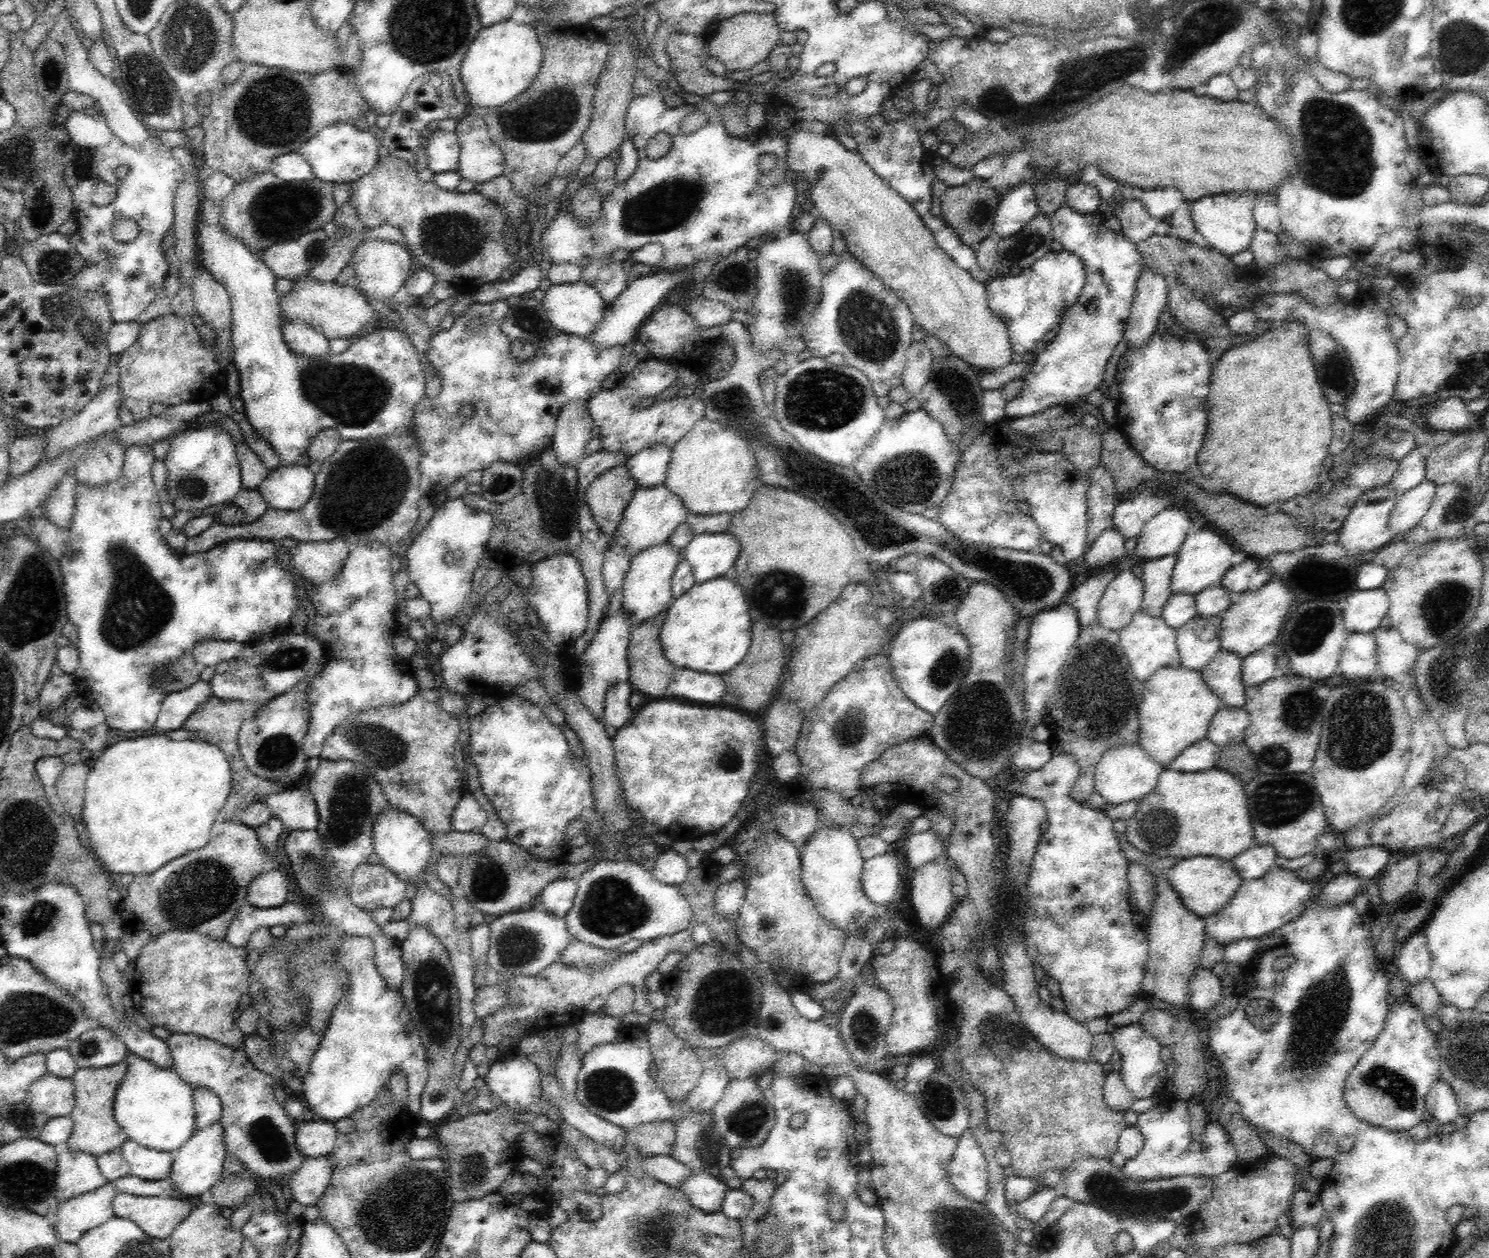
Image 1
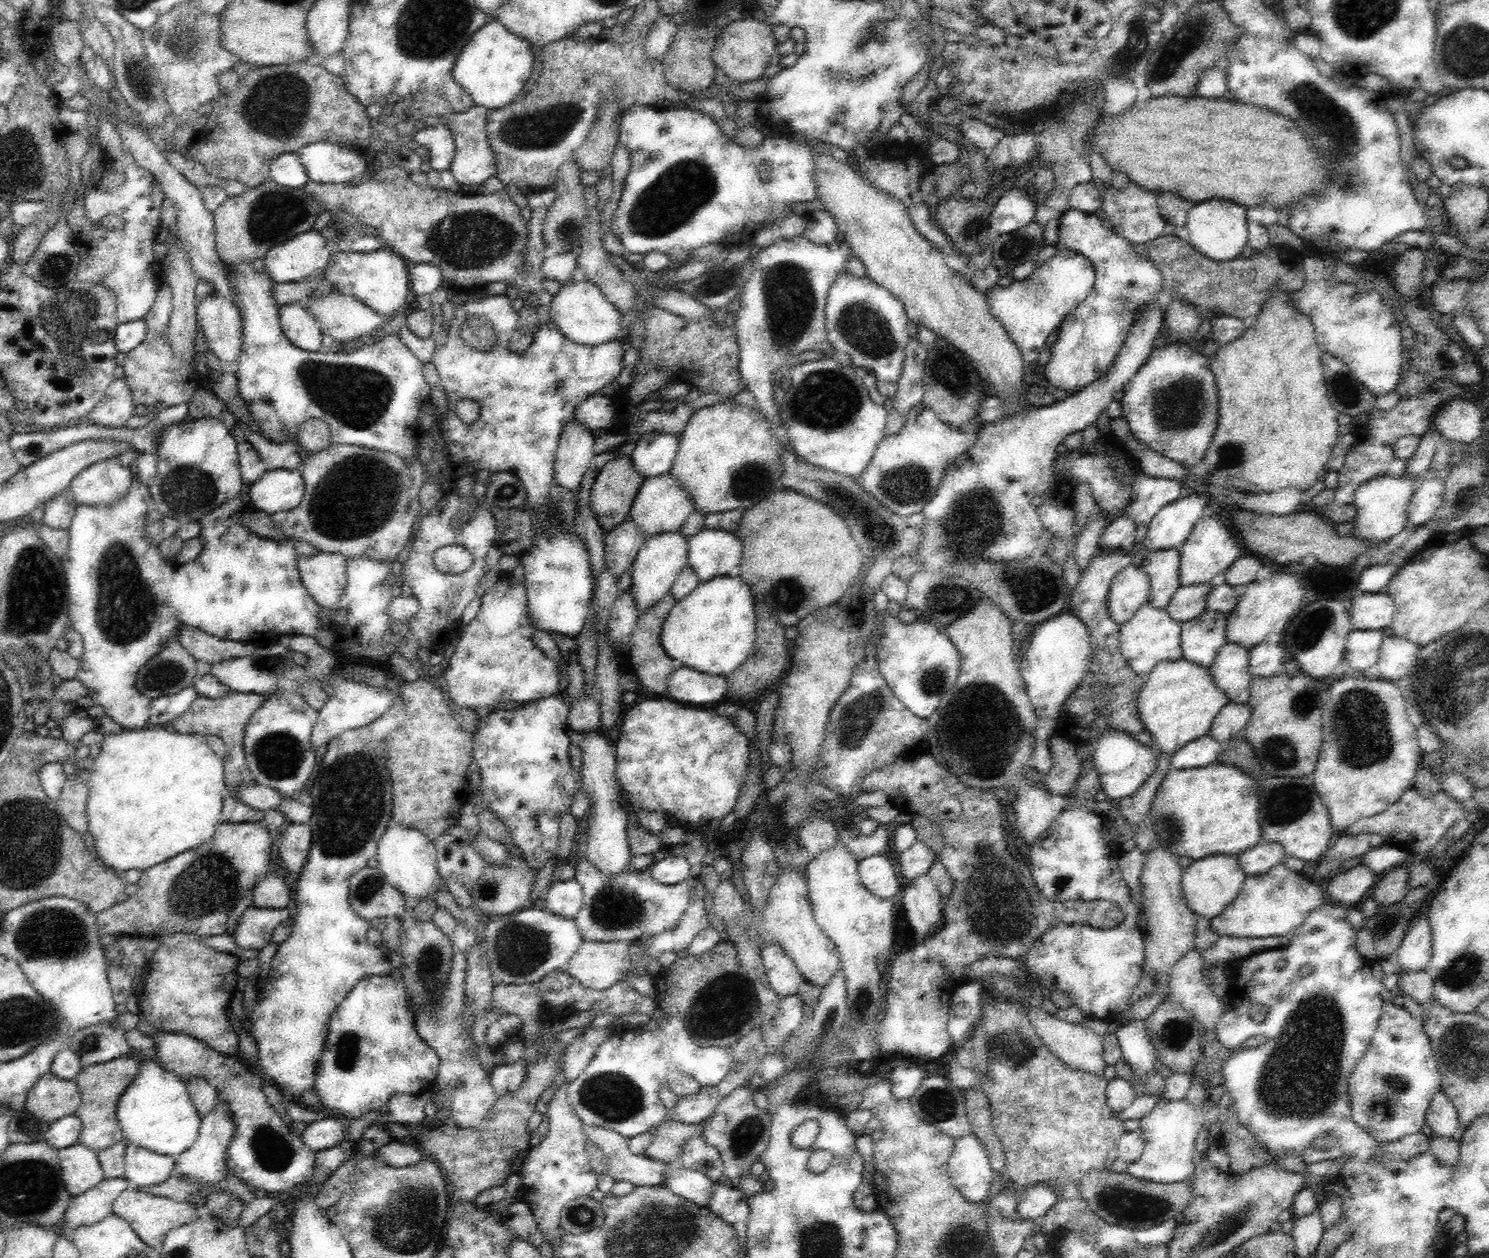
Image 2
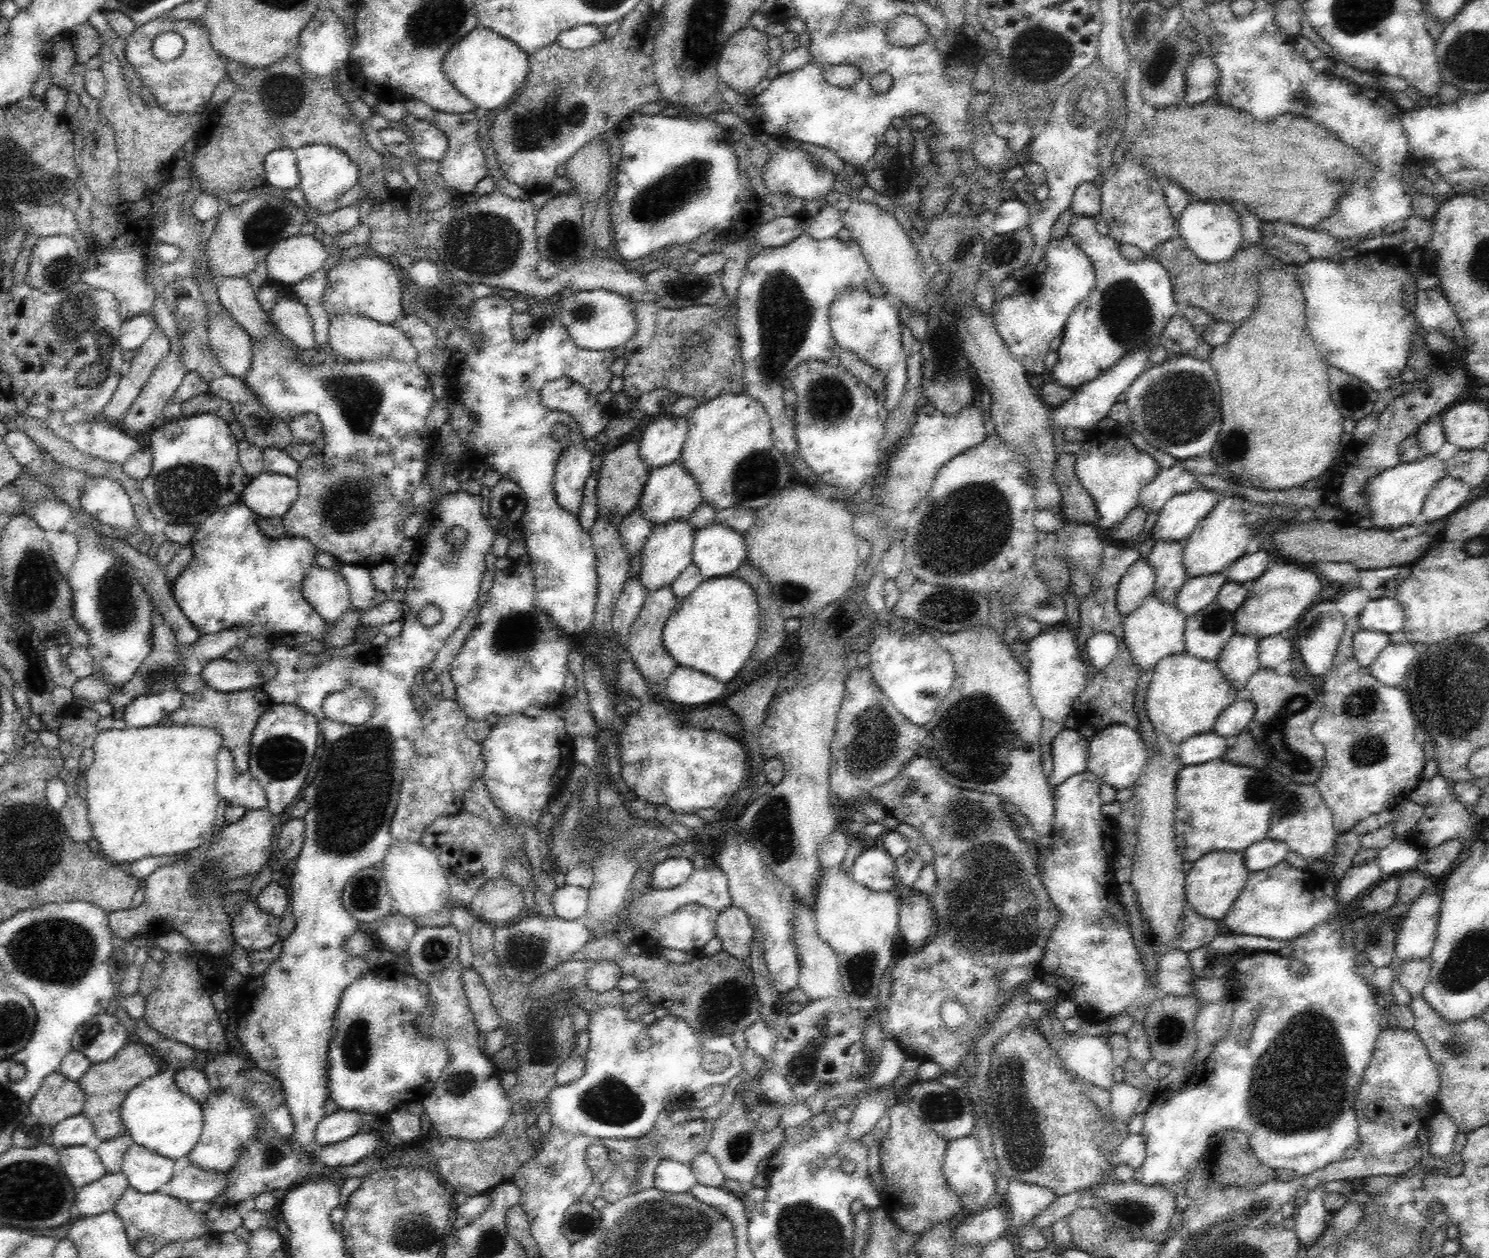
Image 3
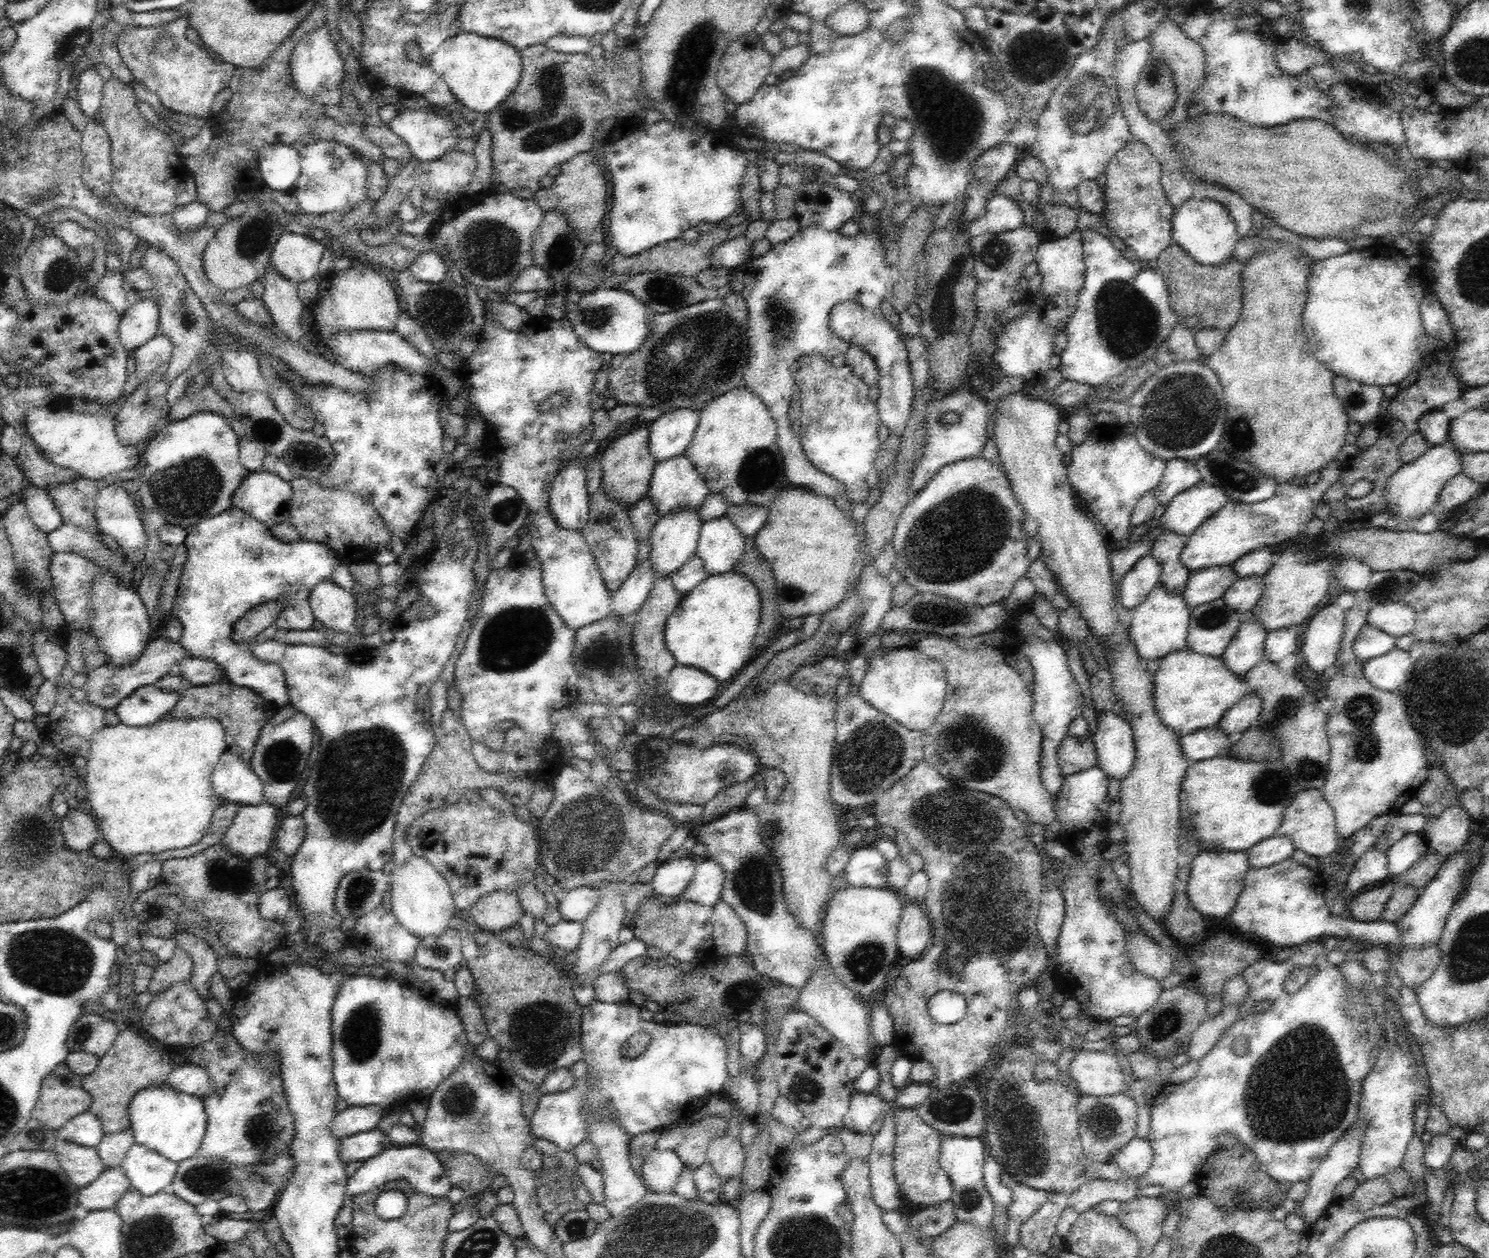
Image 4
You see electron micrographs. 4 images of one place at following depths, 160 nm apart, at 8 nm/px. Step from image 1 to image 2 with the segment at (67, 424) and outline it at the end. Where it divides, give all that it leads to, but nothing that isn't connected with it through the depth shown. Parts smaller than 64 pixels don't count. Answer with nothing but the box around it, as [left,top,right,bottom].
[84,378,134,428]

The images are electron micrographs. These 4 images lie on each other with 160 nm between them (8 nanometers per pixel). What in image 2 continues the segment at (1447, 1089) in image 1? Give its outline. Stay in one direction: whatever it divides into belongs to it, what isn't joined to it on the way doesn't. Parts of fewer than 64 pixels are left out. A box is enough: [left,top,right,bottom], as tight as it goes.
[1425,1091,1459,1137]

